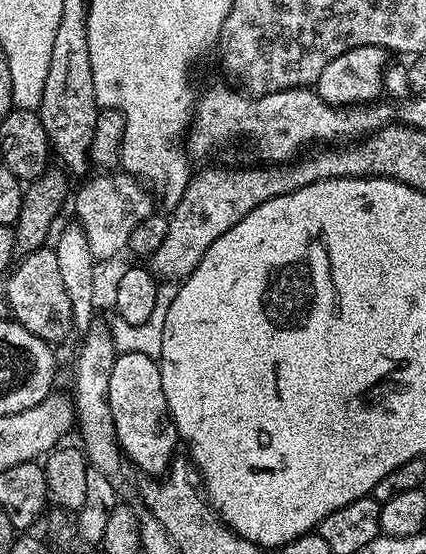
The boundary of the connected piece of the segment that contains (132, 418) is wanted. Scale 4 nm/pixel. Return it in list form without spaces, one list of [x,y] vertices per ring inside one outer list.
[[[132,352],[116,355],[113,374],[109,374],[109,410],[113,414],[115,436],[128,461],[136,464],[141,471],[148,472],[148,477],[162,477],[171,467],[172,460],[176,459],[175,447],[180,447],[181,441],[175,423],[171,421],[156,357]]]

